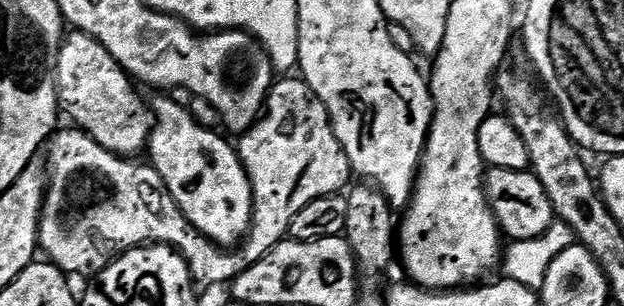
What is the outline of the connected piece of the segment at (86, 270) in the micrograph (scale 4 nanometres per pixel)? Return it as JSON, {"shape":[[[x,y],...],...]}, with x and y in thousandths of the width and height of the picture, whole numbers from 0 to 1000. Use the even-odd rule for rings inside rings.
{"shape":[[[471,252],[447,255],[433,288],[433,314],[426,320],[426,346],[413,379],[412,402],[386,431],[383,454],[388,458],[378,467],[381,520],[397,565],[407,634],[407,706],[401,725],[401,755],[380,814],[357,814],[348,794],[340,794],[330,768],[322,768],[293,709],[276,641],[261,618],[260,585],[245,542],[232,529],[221,533],[228,526],[208,513],[183,507],[136,428],[117,422],[95,425],[77,480],[77,621],[74,657],[67,667],[61,788],[66,817],[80,830],[75,833],[79,856],[112,905],[155,905],[179,850],[191,846],[199,824],[236,797],[263,794],[298,843],[298,863],[319,941],[343,938],[348,925],[367,928],[385,892],[410,866],[410,853],[421,846],[463,771],[468,709],[474,709],[474,696],[481,696],[494,657],[540,637],[564,585],[561,529],[538,448],[526,356],[489,265],[478,252],[465,255]]]}

